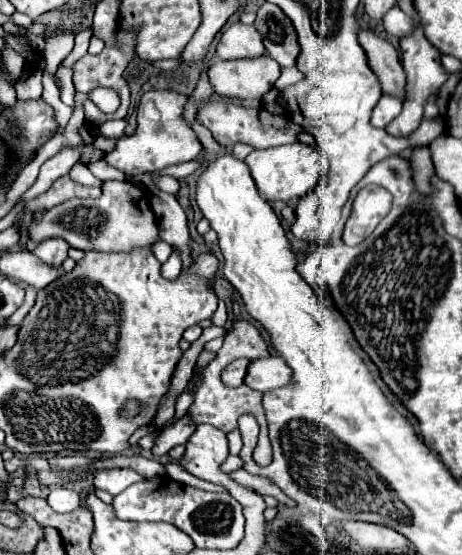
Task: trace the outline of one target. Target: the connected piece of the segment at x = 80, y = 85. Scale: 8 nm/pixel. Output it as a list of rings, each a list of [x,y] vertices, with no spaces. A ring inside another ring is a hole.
[[[119,30],[119,42],[121,42],[121,48],[105,48],[101,54],[97,54],[97,56],[91,56],[91,54],[85,54],[77,64],[75,64],[75,68],[73,68],[73,84],[75,84],[75,90],[77,92],[91,92],[91,90],[95,90],[95,88],[113,88],[117,94],[119,94],[119,98],[121,98],[121,104],[119,104],[119,108],[113,112],[113,114],[105,114],[105,112],[101,112],[91,100],[87,100],[85,102],[85,118],[87,120],[97,120],[97,122],[105,122],[105,120],[119,120],[119,118],[125,118],[125,114],[127,114],[127,110],[129,110],[129,86],[127,86],[127,82],[123,80],[123,72],[125,72],[125,68],[127,68],[127,64],[131,62],[131,58],[133,58],[133,36],[127,32],[127,30]]]

